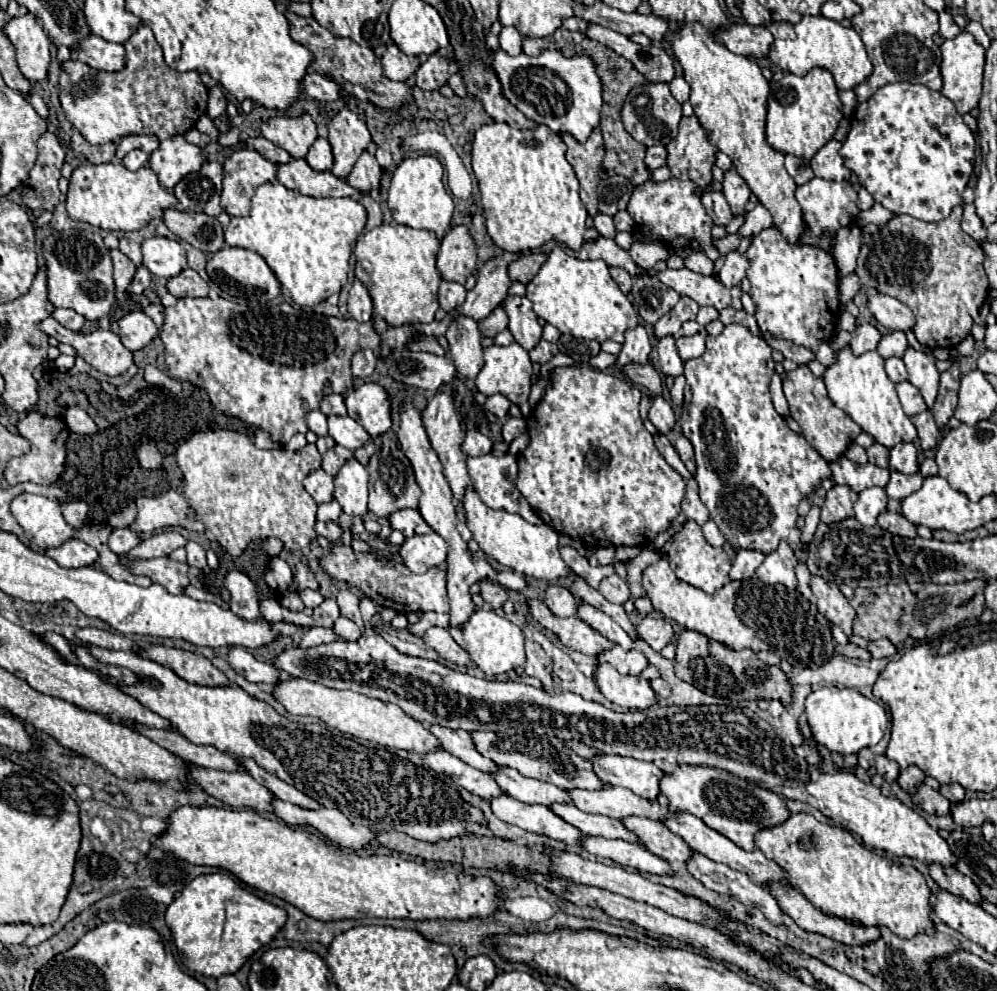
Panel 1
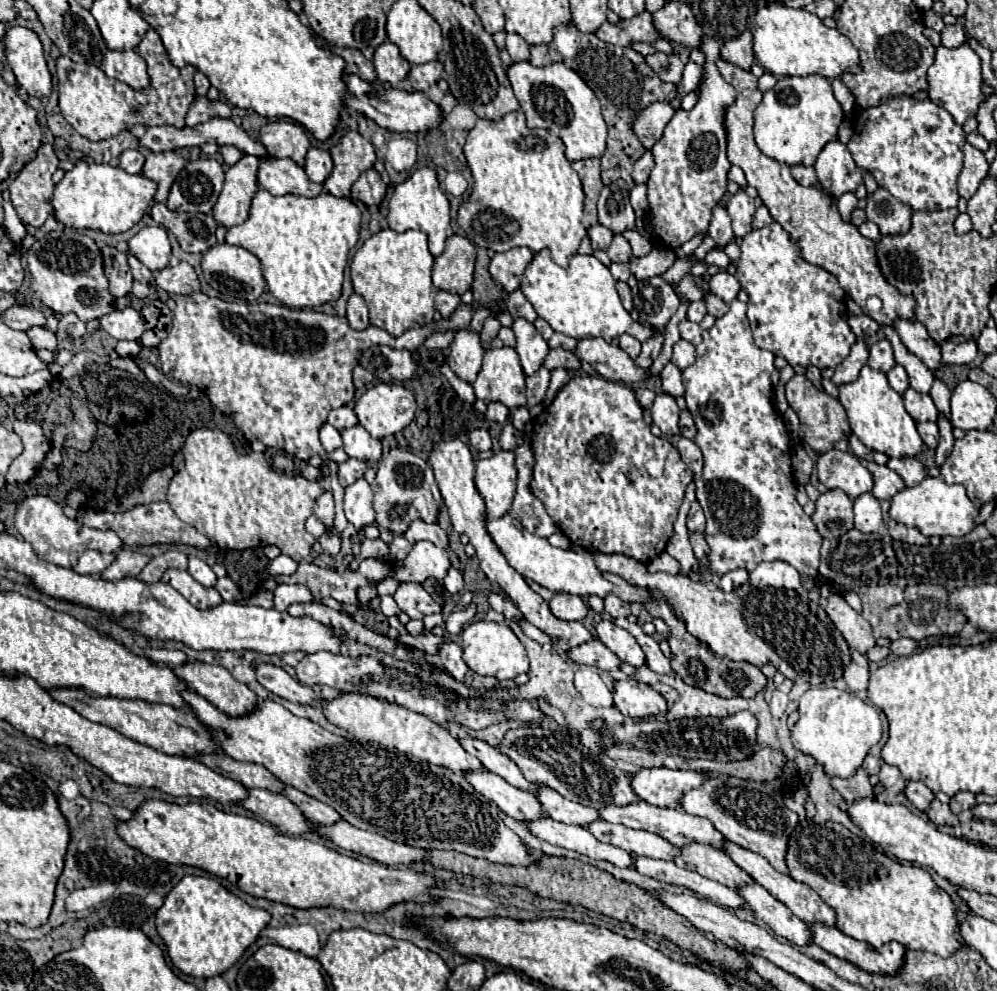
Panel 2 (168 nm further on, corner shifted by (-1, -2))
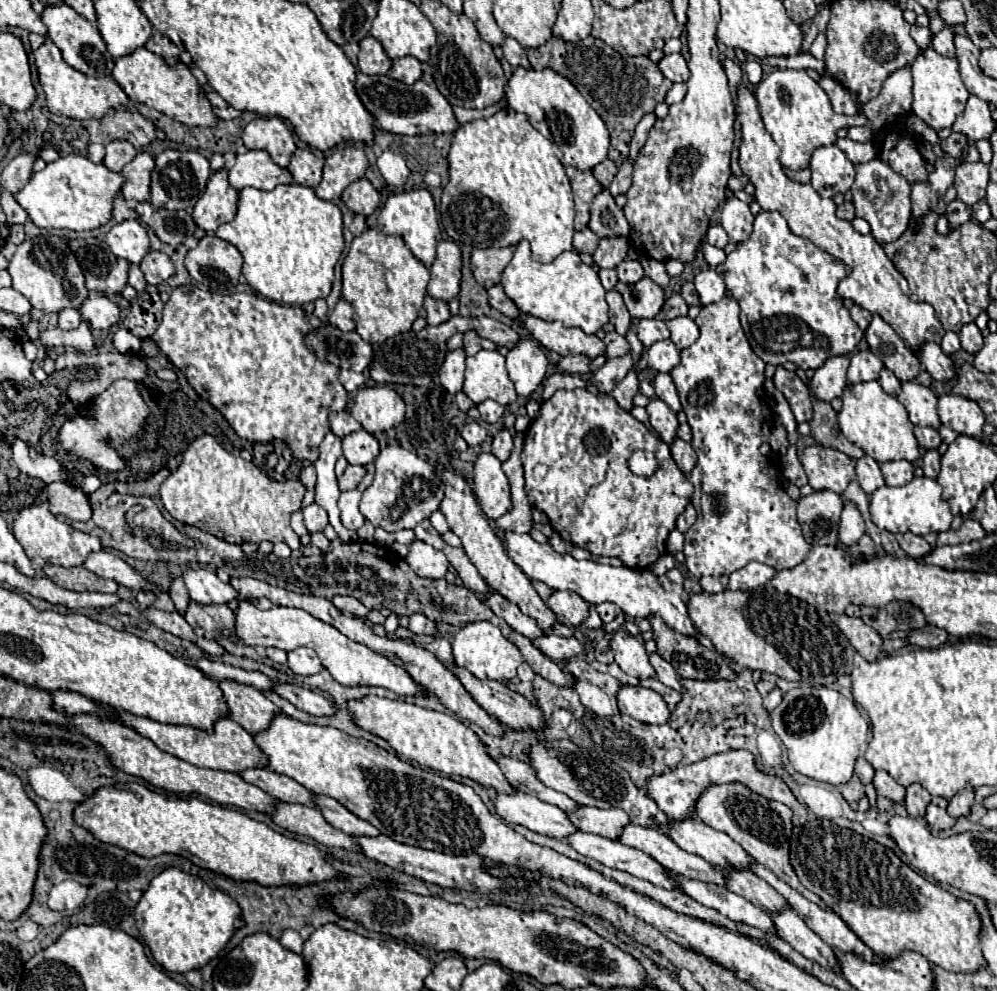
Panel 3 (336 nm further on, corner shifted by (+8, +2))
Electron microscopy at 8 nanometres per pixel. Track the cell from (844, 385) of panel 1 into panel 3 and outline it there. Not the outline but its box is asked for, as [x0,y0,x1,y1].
[839,381,919,463]

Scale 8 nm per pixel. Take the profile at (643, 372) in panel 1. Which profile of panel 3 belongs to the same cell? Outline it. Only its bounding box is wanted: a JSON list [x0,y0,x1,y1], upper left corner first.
[517,313,603,359]

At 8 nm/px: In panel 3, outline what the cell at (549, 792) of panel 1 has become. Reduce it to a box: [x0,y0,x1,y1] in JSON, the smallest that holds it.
[569,807,629,841]

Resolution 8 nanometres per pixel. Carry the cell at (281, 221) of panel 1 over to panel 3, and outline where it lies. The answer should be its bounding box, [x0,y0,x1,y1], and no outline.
[215,183,343,305]

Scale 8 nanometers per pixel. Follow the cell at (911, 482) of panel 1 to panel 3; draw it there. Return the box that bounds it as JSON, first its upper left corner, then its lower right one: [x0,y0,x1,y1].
[855,455,885,495]

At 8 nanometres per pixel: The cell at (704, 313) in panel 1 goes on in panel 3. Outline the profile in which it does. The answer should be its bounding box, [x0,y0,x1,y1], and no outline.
[663,293,687,319]

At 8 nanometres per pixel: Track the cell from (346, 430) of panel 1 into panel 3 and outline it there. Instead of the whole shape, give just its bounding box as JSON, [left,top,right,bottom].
[343,431,379,465]

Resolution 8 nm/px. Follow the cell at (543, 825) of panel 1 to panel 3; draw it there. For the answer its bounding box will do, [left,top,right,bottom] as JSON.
[567,831,677,891]

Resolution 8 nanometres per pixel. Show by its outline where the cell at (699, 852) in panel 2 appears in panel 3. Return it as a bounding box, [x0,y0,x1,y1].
[727,871,789,915]

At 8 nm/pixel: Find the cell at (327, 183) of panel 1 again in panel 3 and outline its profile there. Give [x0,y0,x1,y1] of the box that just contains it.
[229,151,293,191]

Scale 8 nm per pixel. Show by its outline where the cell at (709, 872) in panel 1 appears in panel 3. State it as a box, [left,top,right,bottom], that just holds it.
[771,909,841,973]

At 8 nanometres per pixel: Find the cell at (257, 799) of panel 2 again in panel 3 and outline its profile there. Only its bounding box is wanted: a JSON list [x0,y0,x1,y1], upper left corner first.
[271,803,361,851]

